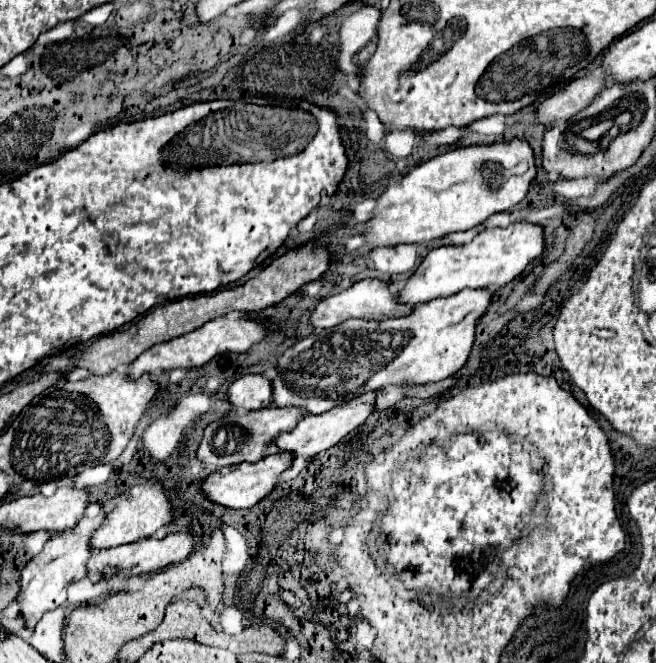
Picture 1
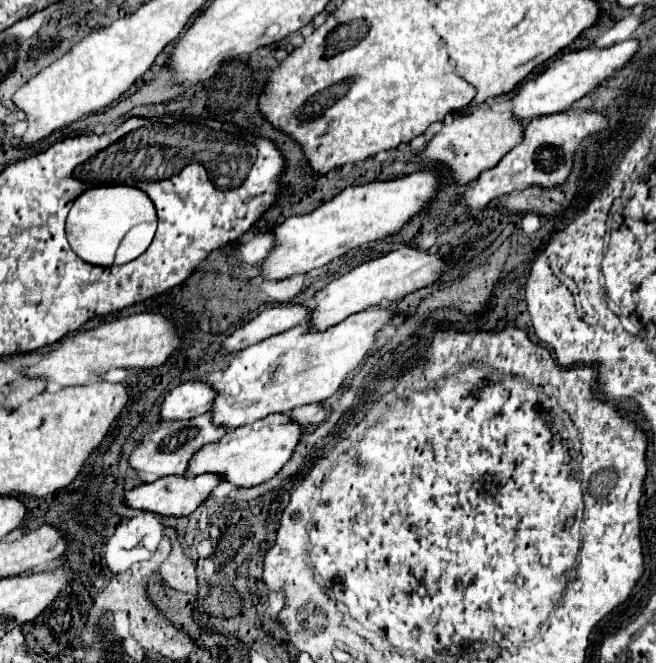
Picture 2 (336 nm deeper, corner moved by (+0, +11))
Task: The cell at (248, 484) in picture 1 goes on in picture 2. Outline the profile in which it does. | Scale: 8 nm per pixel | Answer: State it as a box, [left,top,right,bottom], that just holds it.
[126,473,224,517]

